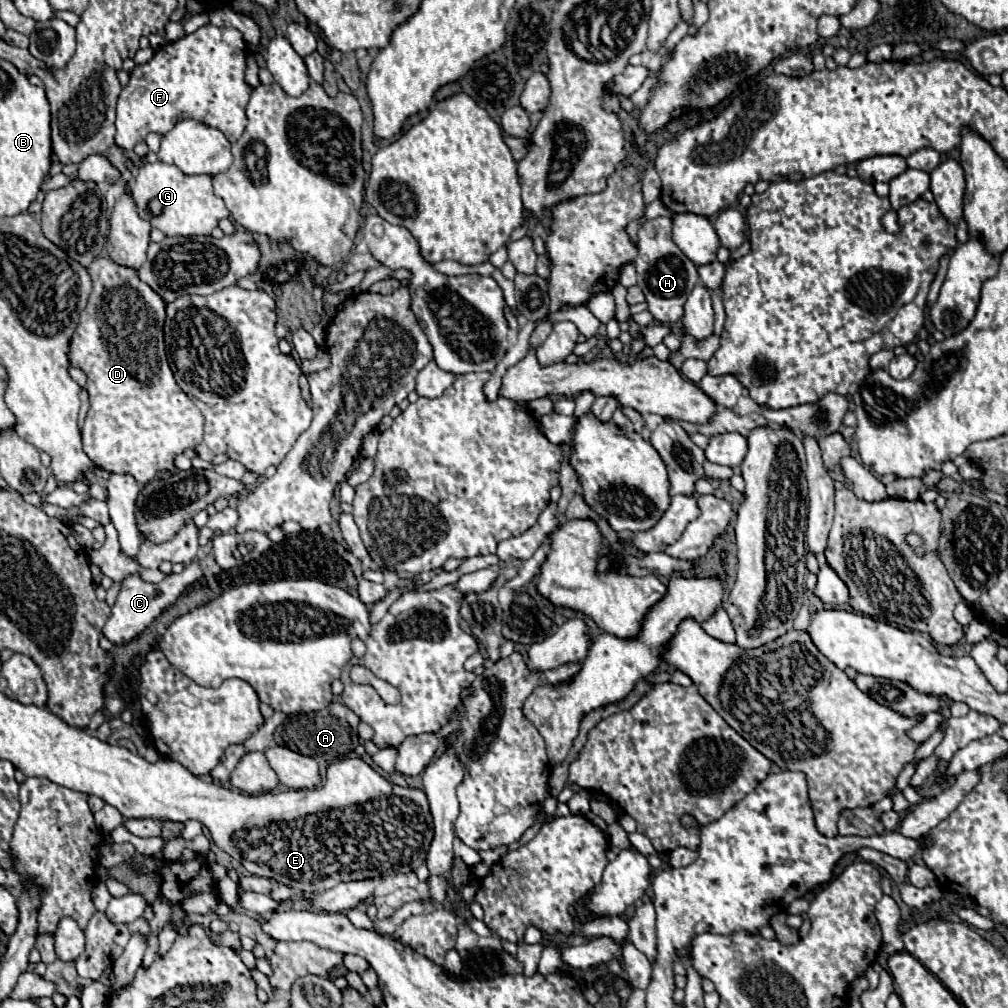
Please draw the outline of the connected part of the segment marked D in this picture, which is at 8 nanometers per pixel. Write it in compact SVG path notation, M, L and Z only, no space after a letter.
M96 257L88 265L88 273L94 287L68 347L70 365L82 369L88 377L86 391L90 397L90 411L82 429L84 453L96 467L116 475L132 475L138 485L146 485L158 477L158 473L172 471L176 455L202 443L204 417L192 399L178 387L168 365L162 331L166 301L138 277L136 269L118 265L106 257Z

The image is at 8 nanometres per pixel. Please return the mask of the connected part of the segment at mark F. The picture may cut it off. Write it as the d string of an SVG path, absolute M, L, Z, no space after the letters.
M204 25L196 33L186 35L178 41L166 43L164 47L156 49L154 57L144 63L136 65L130 73L128 87L122 89L116 105L116 145L122 149L132 149L138 141L142 141L150 131L154 133L168 133L176 121L192 117L210 127L220 129L230 143L238 141L242 131L248 125L246 105L252 95L252 87L246 83L246 59L248 49L242 33L234 27L212 27Z

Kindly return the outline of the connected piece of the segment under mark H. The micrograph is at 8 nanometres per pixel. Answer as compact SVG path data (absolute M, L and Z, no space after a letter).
M658 217L646 221L638 231L638 257L634 261L638 277L636 285L646 297L648 311L662 325L680 323L684 317L686 297L692 293L698 283L696 265L674 245L672 241L672 221L668 217Z

